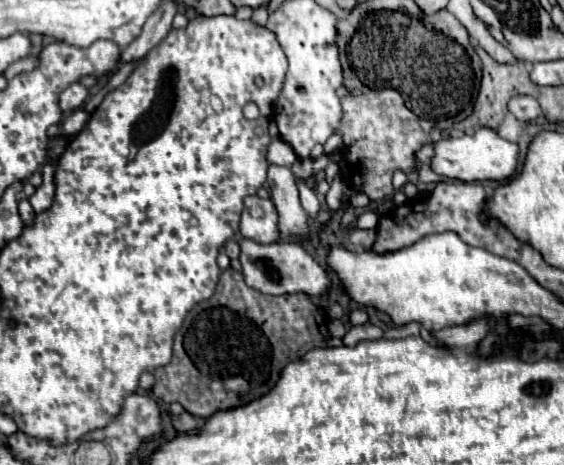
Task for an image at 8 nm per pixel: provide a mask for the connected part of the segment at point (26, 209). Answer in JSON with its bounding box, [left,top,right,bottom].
[18,197,34,225]

